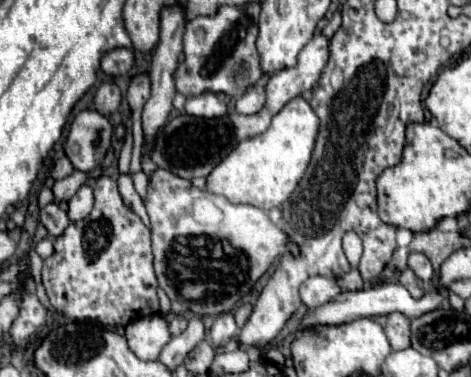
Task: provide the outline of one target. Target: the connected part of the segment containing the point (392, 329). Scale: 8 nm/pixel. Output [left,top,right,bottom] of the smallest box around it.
[384,312,410,350]

